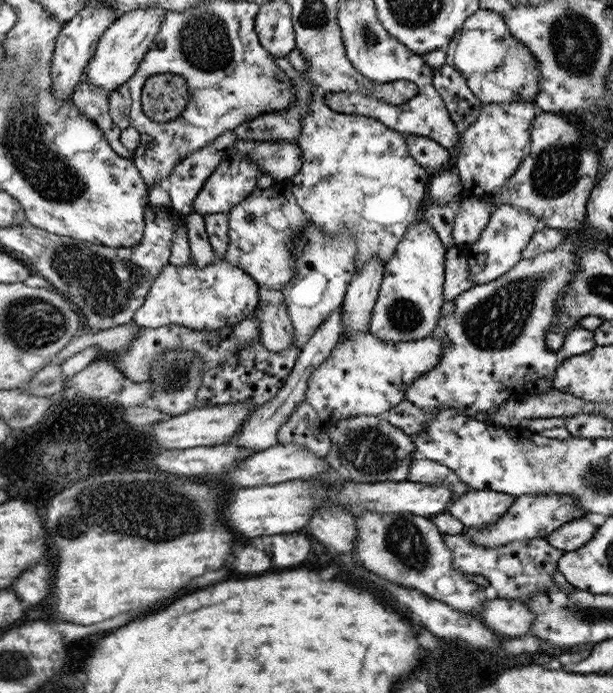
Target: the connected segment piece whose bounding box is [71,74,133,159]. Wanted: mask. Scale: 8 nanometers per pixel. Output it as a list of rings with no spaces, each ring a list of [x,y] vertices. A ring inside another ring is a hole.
[[[84,74],[82,82],[74,88],[71,101],[82,114],[101,127],[108,145],[114,152],[120,157],[132,159],[133,150],[127,149],[122,144],[122,130],[109,112],[109,98],[104,88],[98,88],[96,84],[90,84],[90,80]]]

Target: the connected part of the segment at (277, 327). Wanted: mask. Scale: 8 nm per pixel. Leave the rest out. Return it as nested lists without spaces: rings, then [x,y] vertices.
[[[262,302],[256,308],[256,317],[261,322],[262,343],[271,352],[281,352],[294,341],[293,321],[289,317],[286,303]]]

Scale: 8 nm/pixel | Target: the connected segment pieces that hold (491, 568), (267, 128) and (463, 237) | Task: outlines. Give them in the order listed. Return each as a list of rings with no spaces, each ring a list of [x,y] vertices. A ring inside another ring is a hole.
[[[447,534],[445,544],[454,556],[452,568],[468,576],[482,574],[497,590],[497,596],[503,599],[530,599],[532,593],[540,589],[554,587],[554,572],[558,570],[558,563],[565,552],[550,545],[546,538],[530,540],[516,540],[508,542],[500,548],[482,548],[466,534]]]
[[[277,57],[276,60],[284,73],[283,79],[290,78],[296,91],[296,99],[286,110],[270,111],[246,120],[233,130],[238,139],[266,142],[298,141],[299,133],[302,133],[304,115],[308,113],[308,105],[312,103],[310,99],[313,99],[312,88],[302,73],[292,68],[287,57]]]
[[[477,195],[458,203],[452,231],[456,247],[472,245],[478,241],[491,218],[492,208],[487,197]]]

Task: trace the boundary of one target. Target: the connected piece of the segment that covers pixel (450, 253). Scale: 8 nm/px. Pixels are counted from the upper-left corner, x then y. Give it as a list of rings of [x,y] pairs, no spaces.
[[[453,247],[447,250],[445,256],[445,282],[443,285],[444,300],[455,300],[458,295],[468,290],[474,284],[470,281],[467,258]]]

